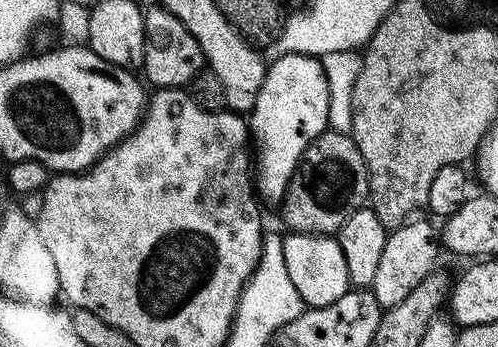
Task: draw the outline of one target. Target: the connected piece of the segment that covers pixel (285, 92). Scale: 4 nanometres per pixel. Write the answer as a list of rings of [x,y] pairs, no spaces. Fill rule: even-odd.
[[[283,52],[277,59],[264,63],[261,83],[247,114],[255,139],[255,158],[260,169],[265,169],[259,174],[264,189],[266,186],[274,192],[284,190],[302,156],[330,129],[329,107],[333,104],[335,82],[325,74],[313,74],[313,64],[315,57],[304,52]]]

